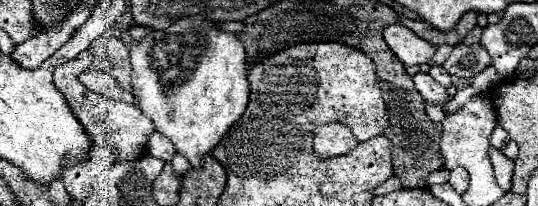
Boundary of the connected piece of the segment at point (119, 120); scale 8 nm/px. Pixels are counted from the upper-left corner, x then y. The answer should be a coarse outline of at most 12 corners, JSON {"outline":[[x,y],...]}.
{"outline":[[104,49],[54,69],[54,85],[92,139],[88,161],[138,159],[154,133],[134,103],[86,89],[78,75]]}

